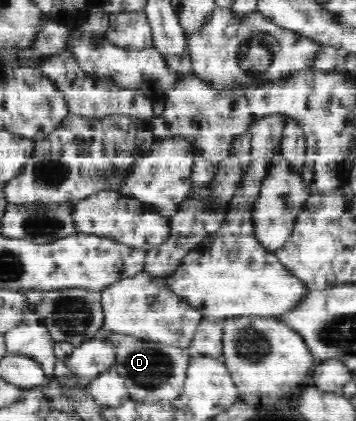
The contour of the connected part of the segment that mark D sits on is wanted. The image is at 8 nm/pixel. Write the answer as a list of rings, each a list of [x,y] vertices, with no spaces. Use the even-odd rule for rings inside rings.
[[[103,326],[104,340],[112,344],[115,353],[113,367],[123,376],[132,399],[170,401],[180,395],[187,378],[188,366],[195,355],[189,347],[174,347],[164,342],[140,339],[108,330]]]

